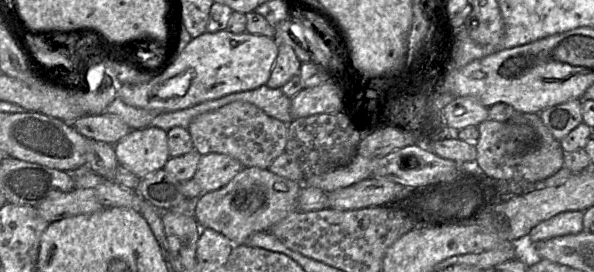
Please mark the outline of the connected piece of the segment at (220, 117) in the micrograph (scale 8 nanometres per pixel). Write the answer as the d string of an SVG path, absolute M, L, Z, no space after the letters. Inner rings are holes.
M243 101L231 102L214 111L195 117L188 126L193 149L201 156L225 154L237 159L244 168L268 169L274 159L285 152L288 125L270 117L257 106Z

